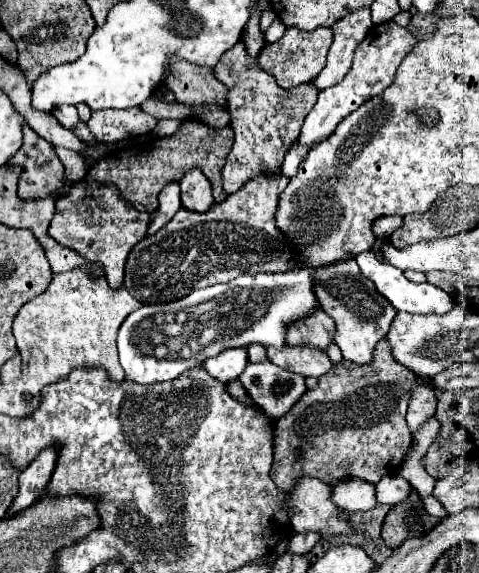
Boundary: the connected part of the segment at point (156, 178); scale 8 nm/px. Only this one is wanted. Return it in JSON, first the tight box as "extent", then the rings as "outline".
{"extent":[83,120,233,212],"outline":[[[185,120],[179,132],[175,132],[173,136],[155,138],[143,142],[143,146],[129,146],[101,156],[83,180],[113,184],[119,188],[119,194],[125,202],[137,206],[139,210],[155,212],[157,196],[167,182],[181,180],[181,176],[191,168],[201,168],[203,172],[207,172],[207,178],[213,184],[215,202],[223,202],[227,194],[223,192],[223,184],[221,184],[221,168],[227,160],[231,146],[233,146],[233,130],[229,126],[209,128],[199,120]]]}

